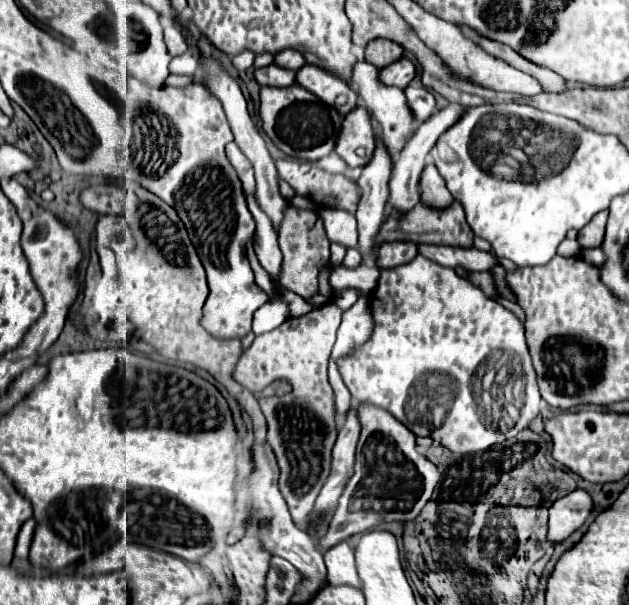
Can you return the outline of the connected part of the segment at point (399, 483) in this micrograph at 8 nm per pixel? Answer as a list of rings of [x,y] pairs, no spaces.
[[[357,403],[357,417],[361,419],[361,437],[357,443],[355,475],[349,479],[339,499],[325,541],[321,541],[323,551],[379,523],[413,521],[441,481],[437,467],[415,451],[415,435],[401,425],[401,421],[391,417],[385,409],[369,403]]]

